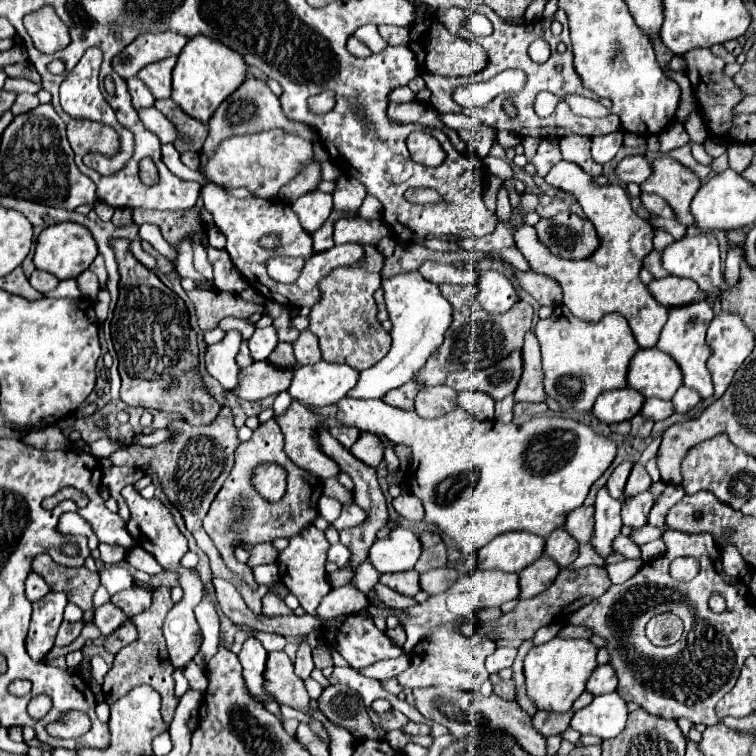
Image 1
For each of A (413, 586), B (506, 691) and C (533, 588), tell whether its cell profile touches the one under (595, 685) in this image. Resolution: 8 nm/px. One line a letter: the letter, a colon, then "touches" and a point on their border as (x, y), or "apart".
A: apart
B: apart
C: apart

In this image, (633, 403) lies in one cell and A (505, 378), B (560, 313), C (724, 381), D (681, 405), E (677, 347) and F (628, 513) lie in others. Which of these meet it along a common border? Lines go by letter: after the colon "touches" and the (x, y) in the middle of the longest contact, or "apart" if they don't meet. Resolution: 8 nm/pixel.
A: apart
B: touches (606, 391)
C: apart
D: apart
E: apart
F: apart

